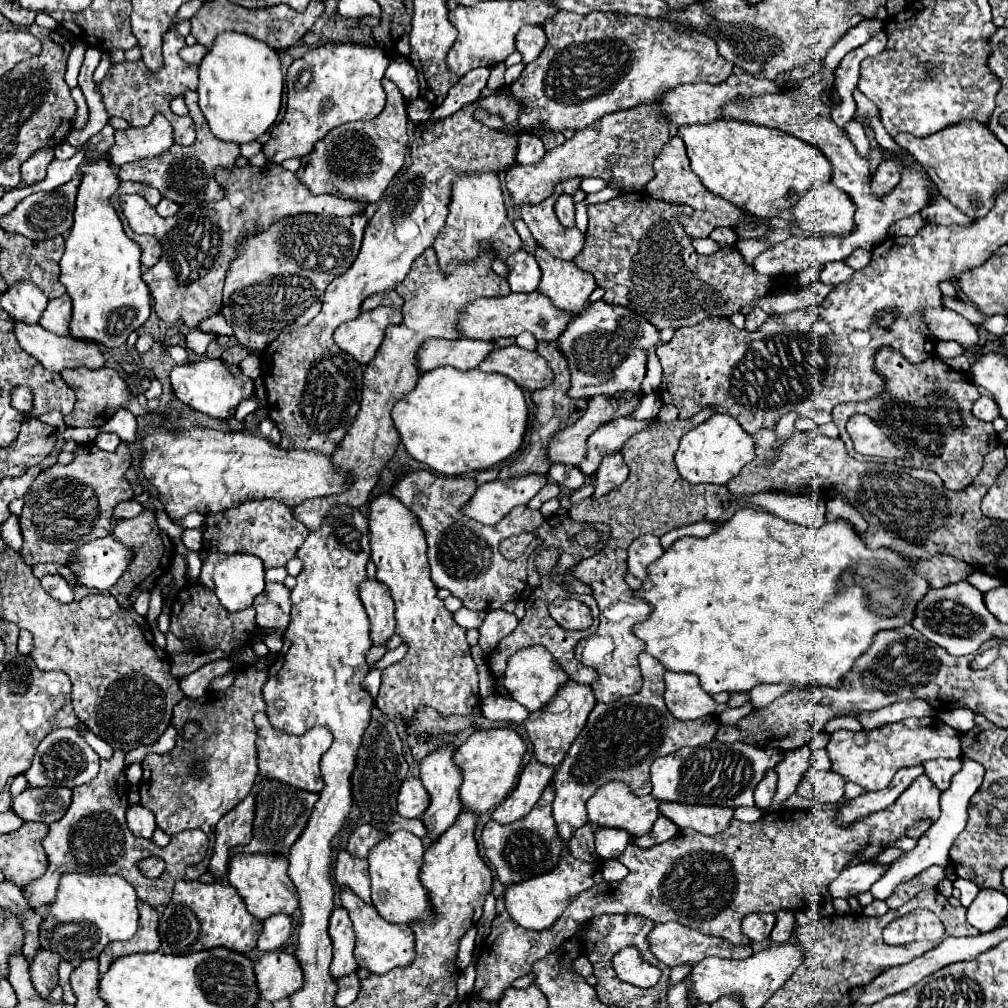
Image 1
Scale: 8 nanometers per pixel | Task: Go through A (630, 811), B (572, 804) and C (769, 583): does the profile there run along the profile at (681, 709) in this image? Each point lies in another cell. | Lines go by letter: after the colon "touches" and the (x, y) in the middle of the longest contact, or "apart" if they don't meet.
A: apart
B: touches (670, 712)
C: touches (692, 674)

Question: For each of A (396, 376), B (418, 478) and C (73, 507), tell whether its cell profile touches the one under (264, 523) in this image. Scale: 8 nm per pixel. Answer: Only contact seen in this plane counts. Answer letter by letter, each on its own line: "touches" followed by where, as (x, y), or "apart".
A: touches (300, 520)
B: apart
C: apart

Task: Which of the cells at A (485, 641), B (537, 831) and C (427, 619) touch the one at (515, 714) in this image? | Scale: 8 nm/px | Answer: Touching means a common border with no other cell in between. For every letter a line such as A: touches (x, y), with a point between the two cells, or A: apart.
A: apart
B: apart
C: touches (481, 706)

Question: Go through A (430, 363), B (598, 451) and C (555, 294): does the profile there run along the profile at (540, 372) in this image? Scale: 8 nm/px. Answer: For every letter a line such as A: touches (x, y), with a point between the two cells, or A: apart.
A: touches (487, 356)
B: apart
C: apart

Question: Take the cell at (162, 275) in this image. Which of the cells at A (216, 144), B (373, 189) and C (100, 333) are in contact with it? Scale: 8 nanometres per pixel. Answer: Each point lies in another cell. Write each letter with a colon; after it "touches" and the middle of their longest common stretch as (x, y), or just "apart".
A: touches (217, 183)
B: touches (306, 185)
C: touches (146, 286)

